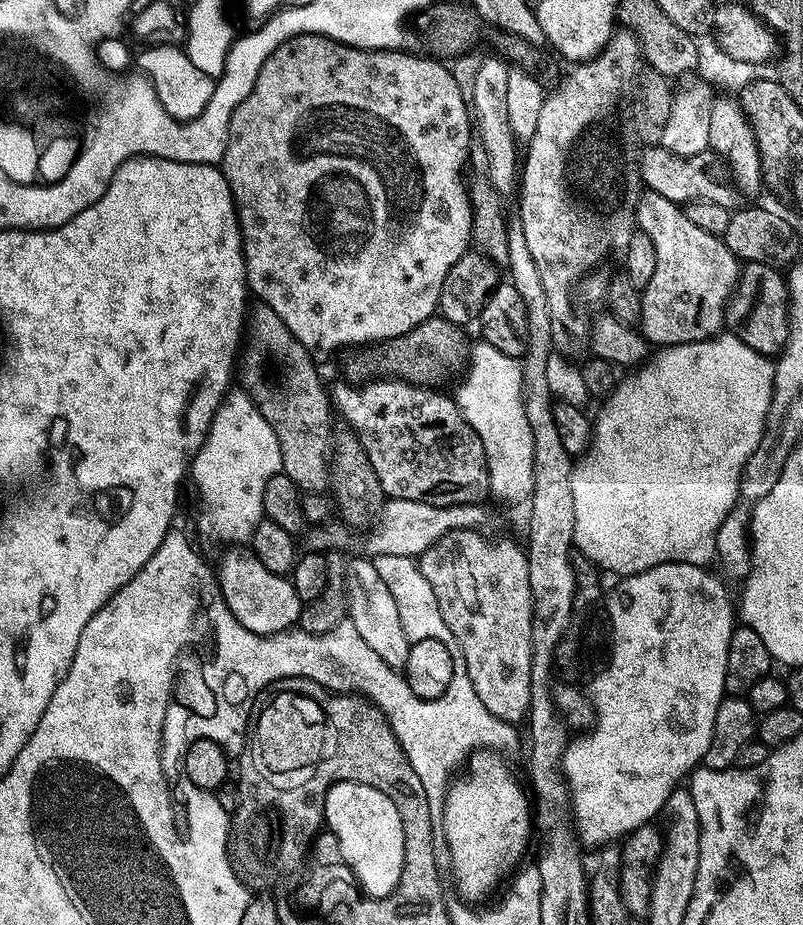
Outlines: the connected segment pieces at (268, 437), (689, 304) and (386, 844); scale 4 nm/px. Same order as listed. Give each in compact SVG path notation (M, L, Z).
M243 390L229 391L216 411L204 444L190 462L190 480L196 483L200 509L196 528L208 540L228 546L244 546L264 515L264 495L270 478L281 475L282 450L270 422L262 418L256 403Z
M645 191L641 195L636 223L639 231L645 232L650 242L654 242L654 250L658 250L658 267L654 269L654 278L650 278L650 286L646 286L640 293L642 318L639 327L648 344L675 346L710 340L721 335L726 328L725 312L742 273L741 261L724 245L721 237L706 234L706 230L698 230L681 205L670 202L670 198L662 198L662 194L657 192Z
M349 780L331 783L325 793L325 825L338 838L342 860L354 872L361 891L369 899L389 896L401 877L405 858L405 835L394 802L372 786Z

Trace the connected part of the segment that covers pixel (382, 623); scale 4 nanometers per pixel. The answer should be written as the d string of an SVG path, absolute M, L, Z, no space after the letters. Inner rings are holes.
M363 559L349 563L347 617L354 622L358 634L365 639L366 646L373 650L378 658L391 668L402 670L409 657L411 641L406 638L398 606L395 605L386 582L379 577L375 563L371 559Z

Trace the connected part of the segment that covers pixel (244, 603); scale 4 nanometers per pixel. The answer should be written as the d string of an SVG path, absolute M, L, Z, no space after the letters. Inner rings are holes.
M232 550L218 570L218 591L224 597L230 614L246 630L259 636L274 636L295 629L300 623L302 601L288 576L270 574L258 558L244 550Z

